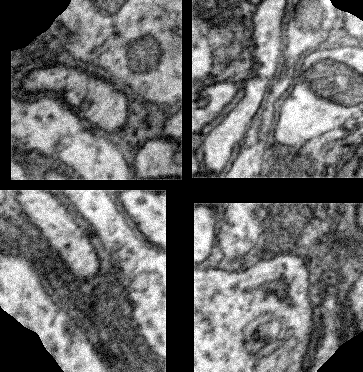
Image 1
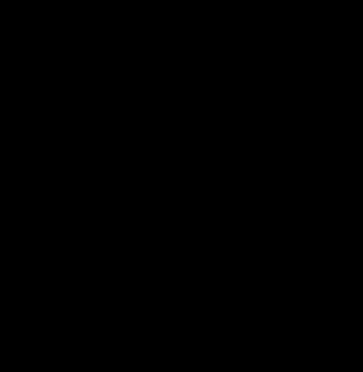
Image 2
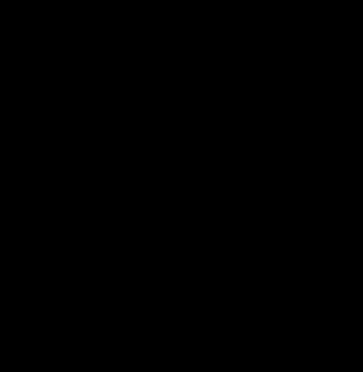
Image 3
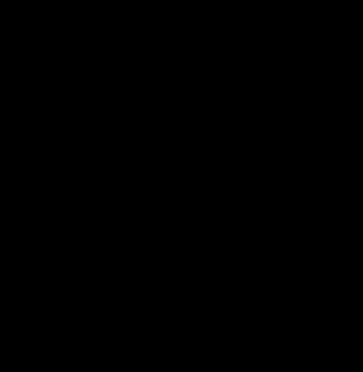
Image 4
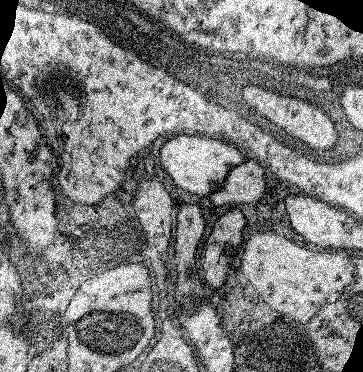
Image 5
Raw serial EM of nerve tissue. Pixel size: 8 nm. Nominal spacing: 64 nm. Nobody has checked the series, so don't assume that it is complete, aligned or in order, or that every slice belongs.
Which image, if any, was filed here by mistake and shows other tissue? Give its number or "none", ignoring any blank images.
none

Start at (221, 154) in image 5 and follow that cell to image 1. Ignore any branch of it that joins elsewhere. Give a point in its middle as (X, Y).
(158, 215)

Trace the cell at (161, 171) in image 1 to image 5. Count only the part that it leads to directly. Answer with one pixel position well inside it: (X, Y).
(245, 184)

